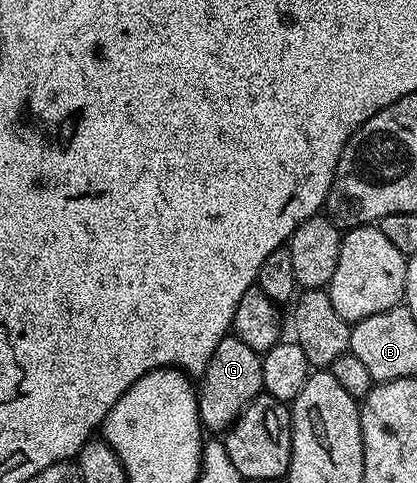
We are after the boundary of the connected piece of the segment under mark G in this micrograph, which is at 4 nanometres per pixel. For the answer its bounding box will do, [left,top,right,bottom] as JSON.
[197,333,263,433]

